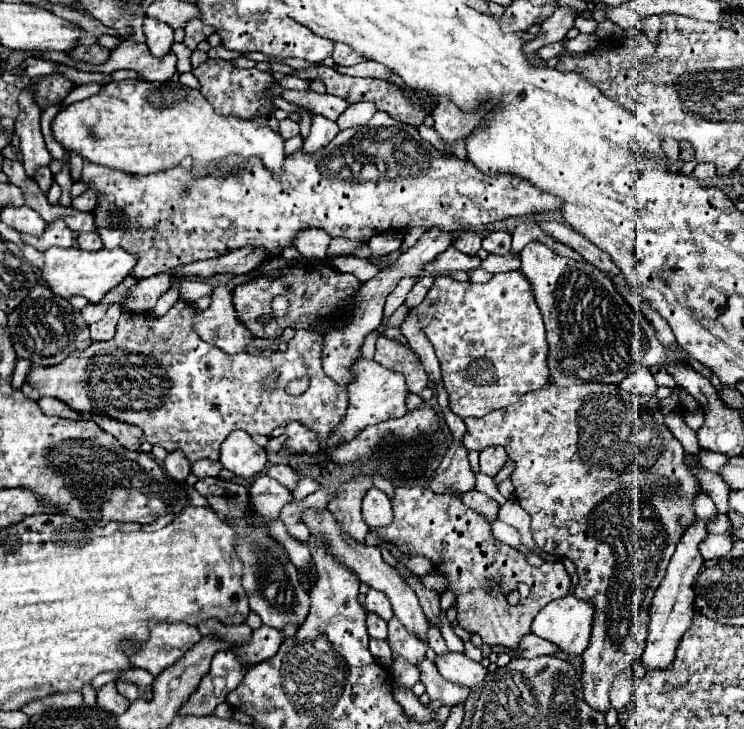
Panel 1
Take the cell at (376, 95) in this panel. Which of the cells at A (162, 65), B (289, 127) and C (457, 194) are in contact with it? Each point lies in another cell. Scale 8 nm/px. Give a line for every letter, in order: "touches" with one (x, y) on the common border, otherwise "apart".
A: apart
B: apart
C: touches (396, 118)

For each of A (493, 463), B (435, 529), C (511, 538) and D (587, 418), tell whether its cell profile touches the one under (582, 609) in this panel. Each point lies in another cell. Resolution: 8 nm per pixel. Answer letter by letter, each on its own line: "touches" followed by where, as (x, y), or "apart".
A: apart
B: touches (544, 606)
C: apart
D: touches (592, 619)

